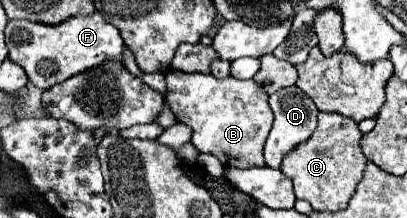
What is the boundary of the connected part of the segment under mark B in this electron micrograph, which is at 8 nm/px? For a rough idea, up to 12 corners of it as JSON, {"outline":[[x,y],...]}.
{"outline":[[169,70],[191,142],[229,168],[265,166],[269,94],[253,80]]}

